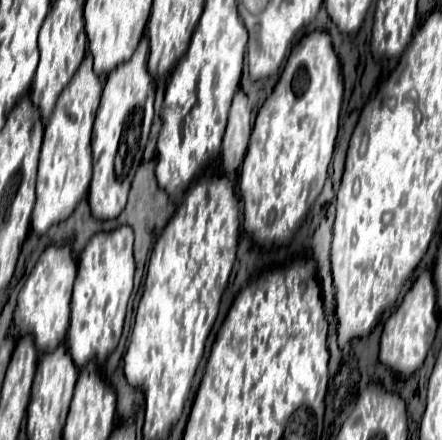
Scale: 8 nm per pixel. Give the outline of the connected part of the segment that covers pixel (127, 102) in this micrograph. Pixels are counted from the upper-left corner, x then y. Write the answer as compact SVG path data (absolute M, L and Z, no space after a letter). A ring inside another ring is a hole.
M143 35L143 39L139 41L139 47L135 49L131 61L121 63L117 69L113 69L107 75L107 83L103 87L103 95L101 95L101 105L97 111L97 119L95 119L95 127L93 127L93 137L91 137L91 147L93 147L93 179L89 185L89 205L91 205L91 213L97 219L115 219L121 209L125 207L127 201L127 191L129 191L132 180L131 173L127 175L119 185L117 177L115 177L115 155L119 149L119 139L123 135L123 127L125 127L125 119L129 117L129 113L135 107L143 107L145 99L147 99L147 91L153 83L149 69L147 69L147 55L149 55L149 43L147 37Z

